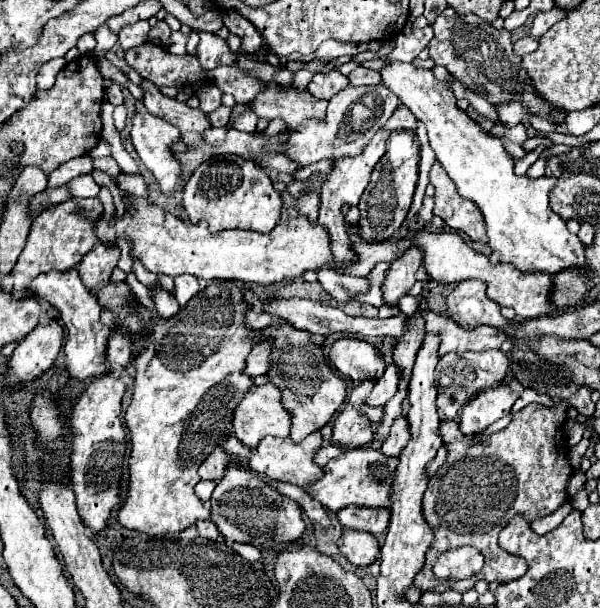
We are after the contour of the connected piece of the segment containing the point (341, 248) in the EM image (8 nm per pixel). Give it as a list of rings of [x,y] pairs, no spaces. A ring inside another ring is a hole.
[[[398,105],[398,109],[392,113],[392,117],[388,119],[388,123],[384,127],[380,127],[376,131],[376,135],[372,137],[372,141],[362,149],[360,155],[354,157],[342,157],[334,161],[334,167],[330,171],[330,175],[322,181],[320,185],[320,197],[322,197],[322,205],[320,205],[320,217],[318,223],[322,223],[322,227],[326,227],[326,231],[330,231],[330,247],[334,247],[334,255],[338,255],[338,263],[342,263],[342,259],[350,259],[350,227],[344,219],[342,213],[342,205],[356,205],[362,191],[366,189],[366,185],[370,183],[370,173],[374,169],[374,165],[380,161],[380,157],[384,155],[384,143],[388,139],[388,135],[392,131],[416,131],[416,117],[404,107]]]

